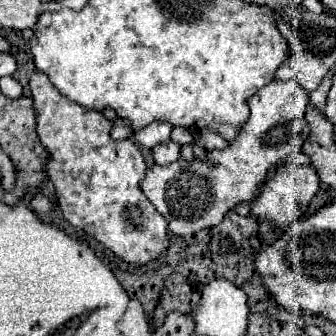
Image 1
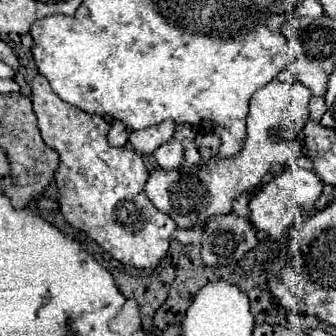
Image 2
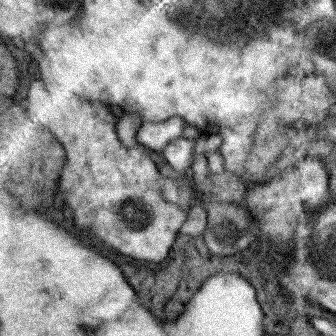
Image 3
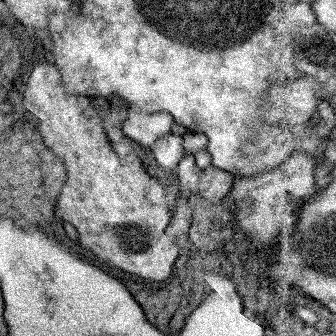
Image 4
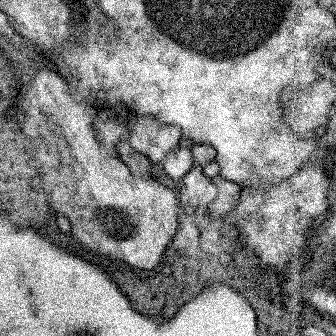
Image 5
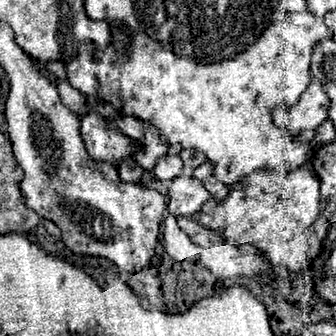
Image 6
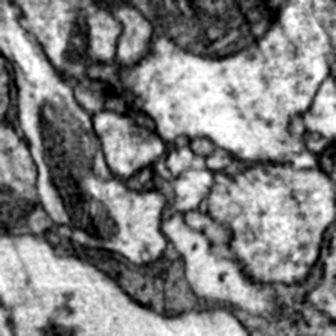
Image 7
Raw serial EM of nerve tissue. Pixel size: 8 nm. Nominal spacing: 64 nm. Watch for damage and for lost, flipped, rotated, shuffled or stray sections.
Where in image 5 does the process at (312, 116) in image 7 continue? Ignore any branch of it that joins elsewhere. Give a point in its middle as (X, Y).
(310, 110)

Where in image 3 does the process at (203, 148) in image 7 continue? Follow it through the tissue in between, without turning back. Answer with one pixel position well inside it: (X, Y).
(205, 142)

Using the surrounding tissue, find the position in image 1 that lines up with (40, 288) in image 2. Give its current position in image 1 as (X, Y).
(42, 291)

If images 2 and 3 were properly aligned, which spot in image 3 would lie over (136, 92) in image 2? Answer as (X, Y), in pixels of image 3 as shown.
(143, 85)

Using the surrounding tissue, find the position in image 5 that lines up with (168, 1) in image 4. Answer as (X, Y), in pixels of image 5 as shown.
(181, 7)

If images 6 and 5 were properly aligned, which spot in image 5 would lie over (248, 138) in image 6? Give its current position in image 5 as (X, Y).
(259, 135)

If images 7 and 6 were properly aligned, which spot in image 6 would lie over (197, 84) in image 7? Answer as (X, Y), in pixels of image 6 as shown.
(191, 90)

